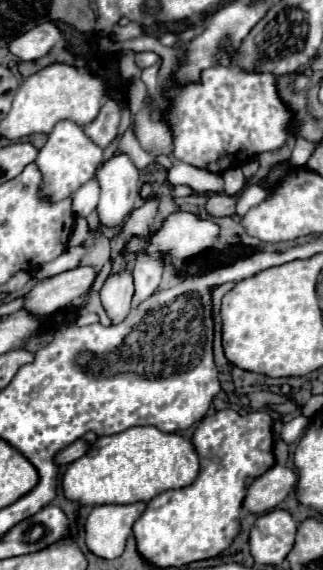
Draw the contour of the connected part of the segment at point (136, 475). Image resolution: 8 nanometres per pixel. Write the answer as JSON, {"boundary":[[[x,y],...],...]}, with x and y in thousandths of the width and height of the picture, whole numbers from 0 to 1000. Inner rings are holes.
{"boundary":[[[415,747],[372,761],[310,765],[254,804],[211,818],[192,856],[211,877],[254,888],[458,881],[514,860],[601,849],[613,825],[619,807],[594,772],[551,758],[502,758],[483,747]]]}

